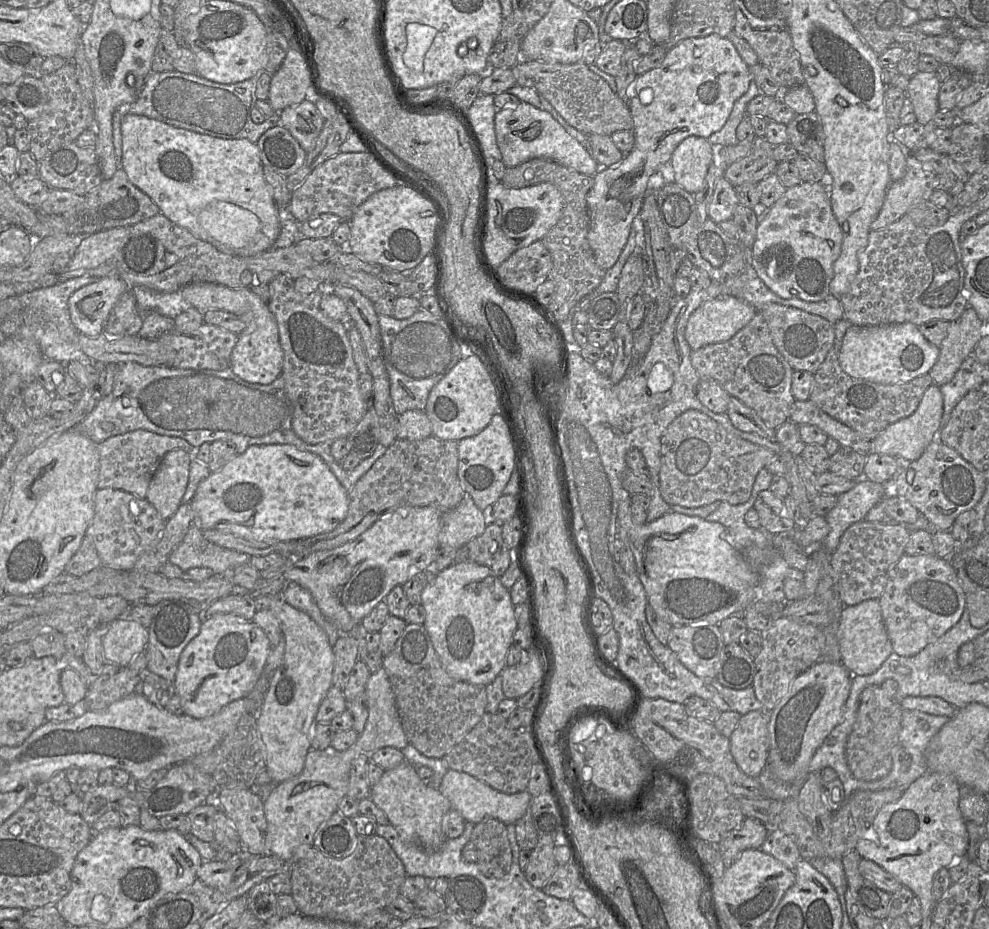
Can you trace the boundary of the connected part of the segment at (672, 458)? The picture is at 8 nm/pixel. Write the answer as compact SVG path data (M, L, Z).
M690 409L678 416L666 429L660 450L660 489L672 505L701 507L716 501L741 504L749 500L760 470L777 455L729 433L708 415Z

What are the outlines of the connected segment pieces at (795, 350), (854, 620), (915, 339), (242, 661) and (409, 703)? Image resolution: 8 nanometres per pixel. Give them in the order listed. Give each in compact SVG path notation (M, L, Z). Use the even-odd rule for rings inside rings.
M778 303L765 304L760 312L768 324L774 344L791 367L795 371L815 374L834 346L835 326L818 315Z
M870 599L857 605L845 606L838 621L837 637L841 652L840 663L852 675L870 675L874 673L893 652L883 622L879 599Z
M914 323L852 325L842 340L839 364L842 370L853 378L883 385L896 385L929 373L938 356L939 347L930 343Z
M232 613L203 620L199 633L180 655L174 679L175 694L181 698L184 714L194 718L212 716L252 691L272 650L269 638L252 620Z
M408 623L392 650L384 656L383 667L392 686L398 713L408 742L429 758L443 758L486 713L486 686L452 678L443 668L423 624Z

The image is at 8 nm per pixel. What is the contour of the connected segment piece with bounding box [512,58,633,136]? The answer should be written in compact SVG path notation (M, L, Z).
M523 60L512 68L517 86L532 88L544 97L572 127L587 135L611 136L622 130L633 130L633 119L627 103L611 90L606 81L583 63L560 64Z

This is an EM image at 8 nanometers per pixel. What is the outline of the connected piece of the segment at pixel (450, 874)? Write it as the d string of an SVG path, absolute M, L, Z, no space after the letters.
M465 821L463 833L458 838L447 838L440 849L434 852L425 851L425 849L423 849L417 843L404 842L400 838L397 830L390 824L378 824L375 834L381 836L389 843L398 858L403 863L406 876L423 876L432 882L439 877L452 879L457 876L468 875L477 878L479 881L481 881L481 876L483 876L483 878L490 881L490 878L487 878L481 872L476 862L468 862L462 856L462 850L464 846L470 841L475 824L476 823L470 821Z

